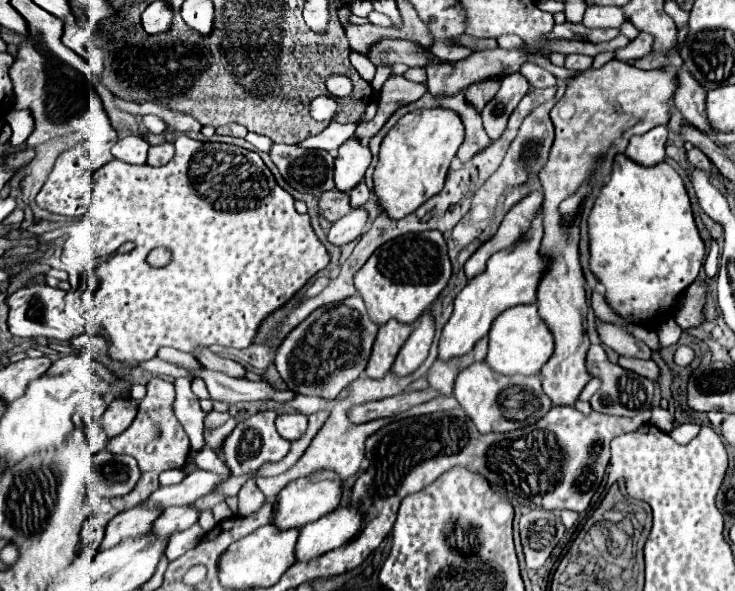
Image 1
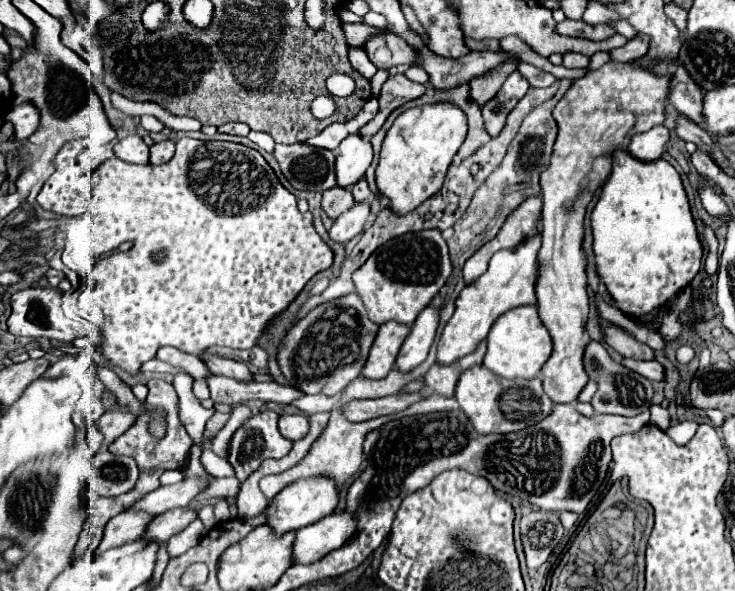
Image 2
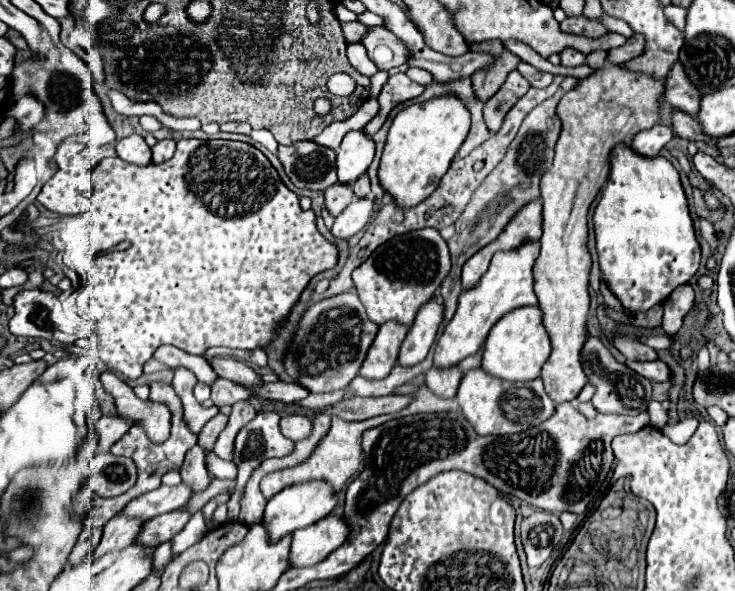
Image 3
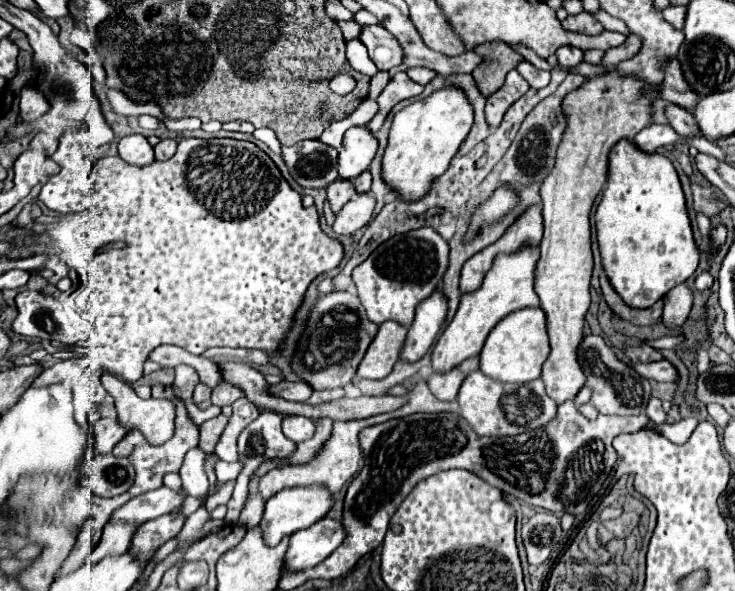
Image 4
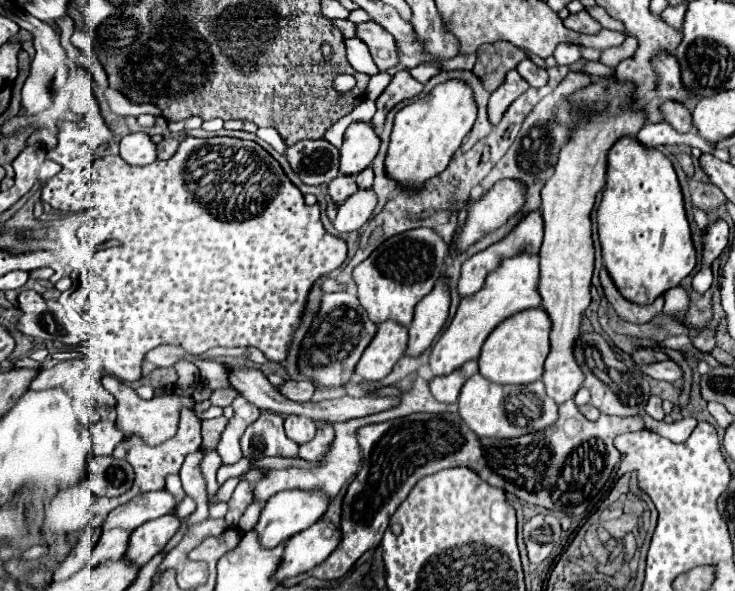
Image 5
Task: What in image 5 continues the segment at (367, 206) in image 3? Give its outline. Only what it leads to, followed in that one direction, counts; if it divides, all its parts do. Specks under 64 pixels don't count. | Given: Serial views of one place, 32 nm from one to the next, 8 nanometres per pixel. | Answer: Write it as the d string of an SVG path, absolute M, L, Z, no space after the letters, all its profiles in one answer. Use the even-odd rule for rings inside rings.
M372 188L358 190L354 196L350 196L338 208L338 216L334 220L334 228L338 232L358 230L358 228L362 228L368 222L368 218L372 216L374 208L376 208L376 194L372 192Z

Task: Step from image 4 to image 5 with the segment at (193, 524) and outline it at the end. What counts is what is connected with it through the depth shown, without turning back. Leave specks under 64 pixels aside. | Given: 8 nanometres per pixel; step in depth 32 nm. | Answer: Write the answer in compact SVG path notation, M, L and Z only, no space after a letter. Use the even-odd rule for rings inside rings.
M204 452L190 454L190 456L184 460L182 470L180 470L182 488L184 488L186 496L190 496L190 498L196 502L196 512L190 516L188 526L192 526L192 524L196 524L196 522L202 522L202 520L208 516L208 494L206 494L206 484L204 484L204 478L202 478L200 470L198 470L202 456L204 456Z

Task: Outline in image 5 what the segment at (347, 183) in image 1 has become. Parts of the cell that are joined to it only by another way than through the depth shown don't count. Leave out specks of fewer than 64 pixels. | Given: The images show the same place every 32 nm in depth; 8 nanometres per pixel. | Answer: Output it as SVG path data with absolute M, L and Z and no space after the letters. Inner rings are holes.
M354 122L344 134L340 148L340 172L358 174L372 164L380 148L380 136L370 122Z

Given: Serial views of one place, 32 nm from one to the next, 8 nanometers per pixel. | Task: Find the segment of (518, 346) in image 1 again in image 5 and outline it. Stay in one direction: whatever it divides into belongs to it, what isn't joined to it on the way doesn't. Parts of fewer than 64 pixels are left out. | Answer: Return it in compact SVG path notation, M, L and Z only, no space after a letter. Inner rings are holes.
M540 308L522 310L518 316L510 316L510 320L504 320L504 324L484 342L478 358L480 374L494 384L530 384L540 380L544 374L544 360L550 352L550 330L552 320Z

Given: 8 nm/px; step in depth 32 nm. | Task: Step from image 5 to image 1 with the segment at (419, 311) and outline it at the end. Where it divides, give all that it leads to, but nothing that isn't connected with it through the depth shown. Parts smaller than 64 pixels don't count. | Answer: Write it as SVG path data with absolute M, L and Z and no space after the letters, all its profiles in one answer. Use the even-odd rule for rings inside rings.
M426 310L420 320L416 322L414 332L408 336L408 340L404 342L404 346L398 352L398 358L392 366L392 372L398 376L408 376L410 372L414 372L428 356L430 344L434 340L434 330L436 324L432 320L432 312Z

